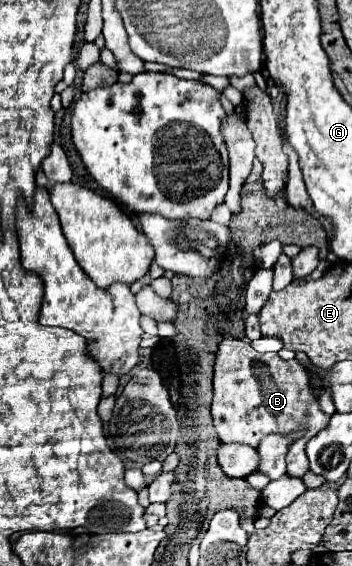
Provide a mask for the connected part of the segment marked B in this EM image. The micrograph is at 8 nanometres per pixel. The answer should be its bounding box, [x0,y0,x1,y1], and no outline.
[211,340,329,478]

